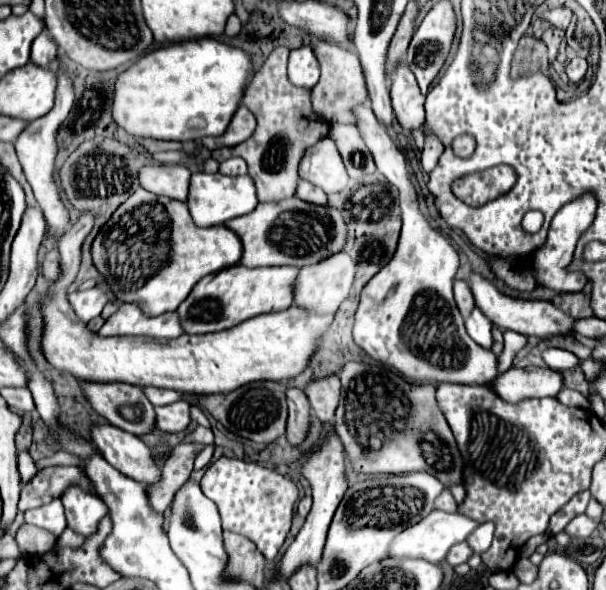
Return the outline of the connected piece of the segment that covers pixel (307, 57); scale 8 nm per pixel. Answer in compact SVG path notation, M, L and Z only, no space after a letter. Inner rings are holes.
M302 46L290 52L288 58L288 78L294 86L310 88L320 78L320 66L310 46Z

